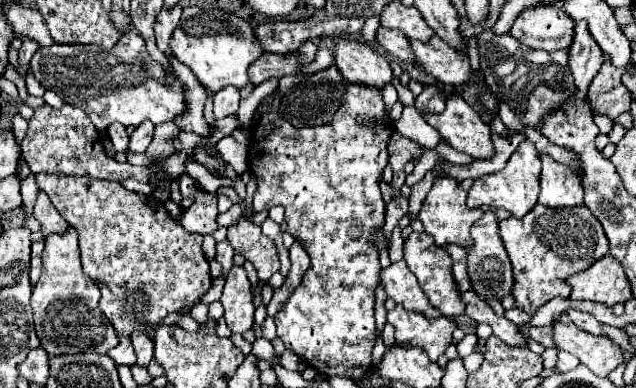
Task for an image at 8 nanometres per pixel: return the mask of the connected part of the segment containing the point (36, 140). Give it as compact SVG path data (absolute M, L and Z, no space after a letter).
M42 105L36 109L34 117L28 121L26 137L22 139L22 157L28 163L32 173L64 173L64 175L90 175L96 179L110 179L120 182L128 177L136 177L146 183L152 177L148 167L134 167L130 163L116 163L104 153L102 137L88 115L80 107L64 105L62 109L54 109L50 105Z

